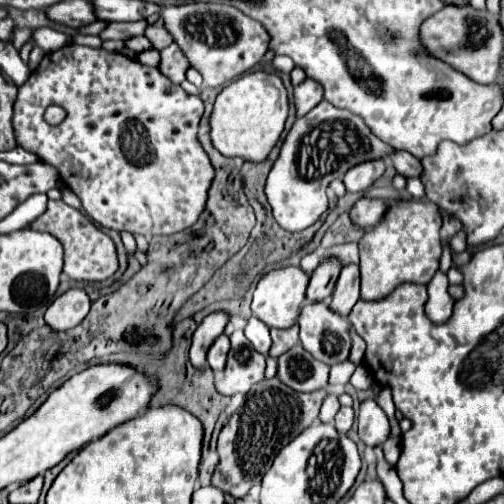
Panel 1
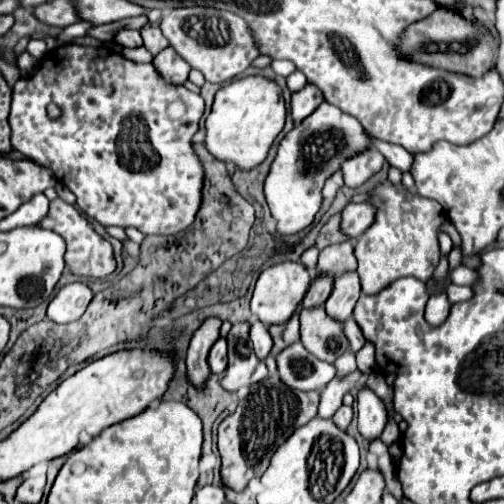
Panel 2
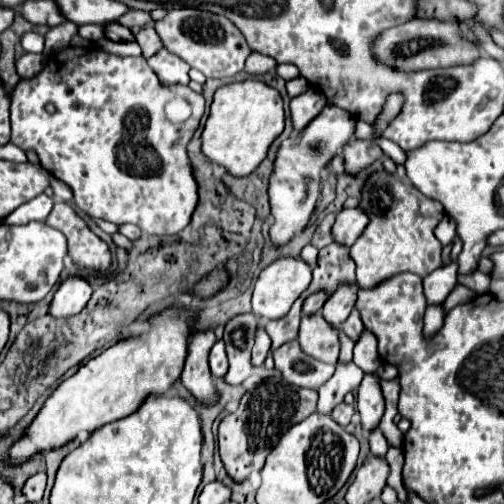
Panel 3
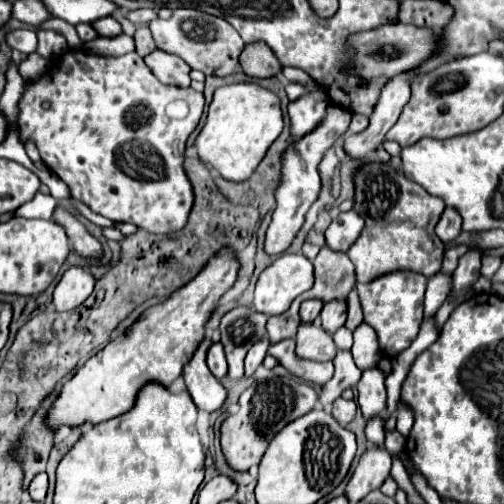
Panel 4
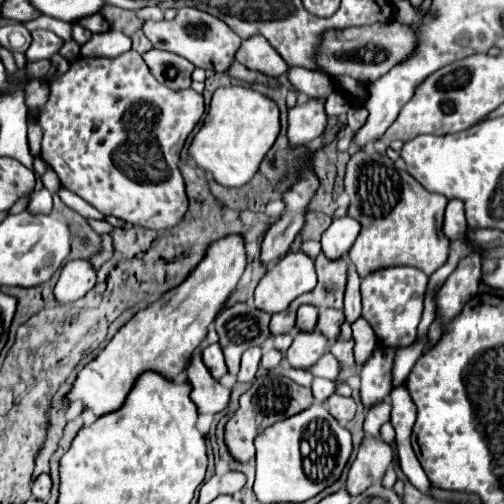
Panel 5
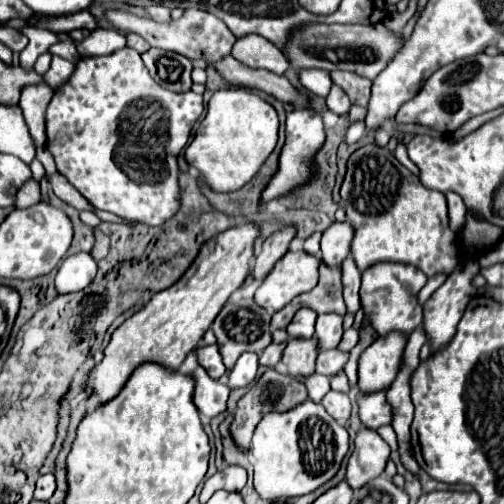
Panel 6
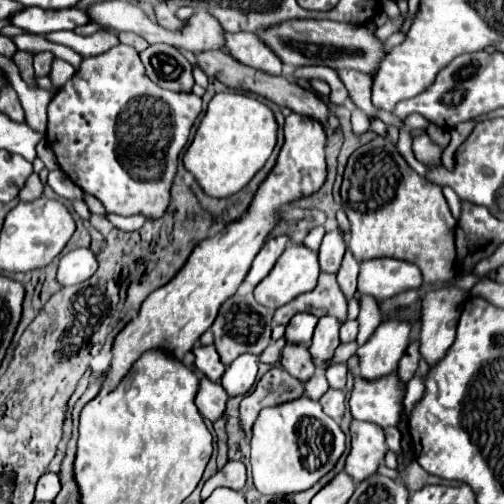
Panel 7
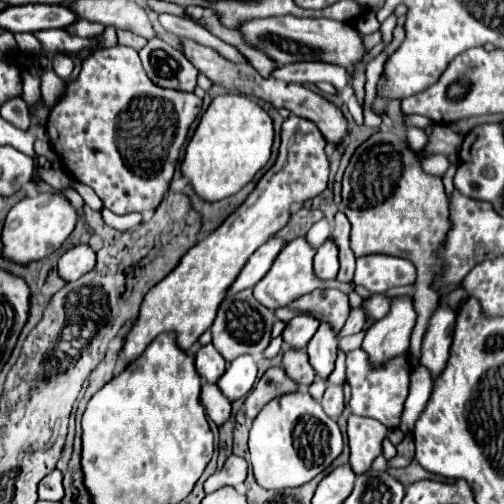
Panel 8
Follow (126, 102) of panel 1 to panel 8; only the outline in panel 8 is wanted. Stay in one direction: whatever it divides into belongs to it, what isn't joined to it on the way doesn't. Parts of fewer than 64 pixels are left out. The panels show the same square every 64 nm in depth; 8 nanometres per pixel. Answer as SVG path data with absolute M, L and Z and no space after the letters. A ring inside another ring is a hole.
M116 44L90 54L82 62L78 78L66 84L64 94L52 106L46 130L62 168L70 174L70 178L90 186L104 202L104 208L112 210L114 214L146 212L156 210L164 200L176 170L180 148L186 142L190 124L200 114L200 108L202 100L194 92L164 90L156 86L146 76L138 52L134 48Z

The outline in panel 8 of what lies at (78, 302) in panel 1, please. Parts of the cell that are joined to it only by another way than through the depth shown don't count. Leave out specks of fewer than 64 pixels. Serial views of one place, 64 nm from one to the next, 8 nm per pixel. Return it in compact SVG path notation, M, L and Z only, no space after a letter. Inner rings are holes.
M78 244L58 260L58 274L64 282L74 282L96 266L96 254L88 244Z

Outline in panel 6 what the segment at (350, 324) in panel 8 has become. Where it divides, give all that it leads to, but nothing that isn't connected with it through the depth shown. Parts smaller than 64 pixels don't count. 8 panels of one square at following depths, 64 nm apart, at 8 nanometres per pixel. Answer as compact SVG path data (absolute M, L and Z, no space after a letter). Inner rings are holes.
M350 328L350 330L344 330L344 336L336 348L342 352L350 352L356 344L358 344L358 332L354 328Z

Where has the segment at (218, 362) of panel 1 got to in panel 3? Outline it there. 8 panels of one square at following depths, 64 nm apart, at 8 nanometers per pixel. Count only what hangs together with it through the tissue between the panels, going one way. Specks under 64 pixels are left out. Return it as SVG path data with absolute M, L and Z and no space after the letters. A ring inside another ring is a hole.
M218 340L212 350L210 350L210 370L214 376L224 376L228 370L228 360L226 360L226 350L224 350L224 342Z

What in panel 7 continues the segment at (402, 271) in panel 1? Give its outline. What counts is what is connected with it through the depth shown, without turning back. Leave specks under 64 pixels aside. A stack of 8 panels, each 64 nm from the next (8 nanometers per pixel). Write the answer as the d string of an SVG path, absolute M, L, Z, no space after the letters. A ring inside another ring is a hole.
M376 138L360 146L348 160L344 182L342 182L342 208L350 220L350 240L348 248L358 262L372 258L396 258L416 264L422 270L424 284L442 284L456 276L456 248L454 248L454 228L456 220L450 214L442 188L428 184L418 176L394 150L394 144L388 138Z

